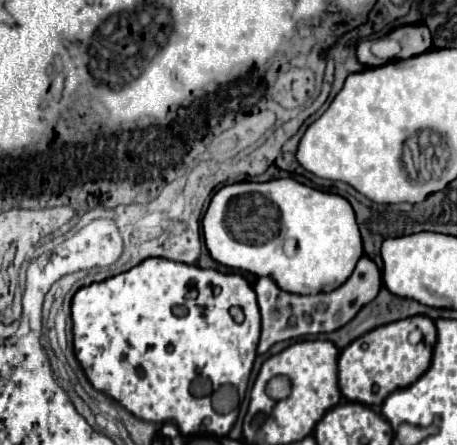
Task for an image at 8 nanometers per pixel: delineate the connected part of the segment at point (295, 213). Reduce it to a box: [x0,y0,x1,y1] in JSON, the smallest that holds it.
[203,178,363,294]

